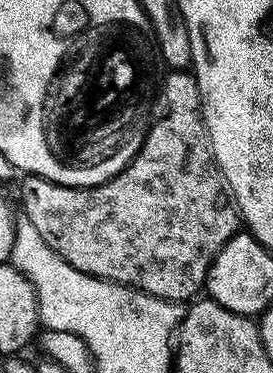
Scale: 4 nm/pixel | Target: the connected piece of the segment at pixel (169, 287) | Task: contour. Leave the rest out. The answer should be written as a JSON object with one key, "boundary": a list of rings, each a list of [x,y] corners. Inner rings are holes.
{"boundary":[[[188,70],[165,73],[158,94],[162,102],[164,98],[160,119],[158,114],[149,125],[140,150],[112,179],[97,186],[63,186],[30,174],[19,179],[18,206],[23,217],[28,218],[42,235],[42,240],[46,240],[66,264],[78,268],[78,272],[184,304],[195,299],[199,290],[201,293],[205,289],[210,264],[241,229],[242,219],[220,177],[212,147],[208,145],[208,130],[204,126],[195,73]]]}

